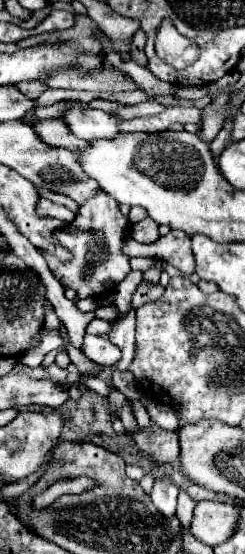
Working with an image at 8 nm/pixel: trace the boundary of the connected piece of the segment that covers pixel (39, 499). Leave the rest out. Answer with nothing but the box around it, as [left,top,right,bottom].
[34,477,96,511]

